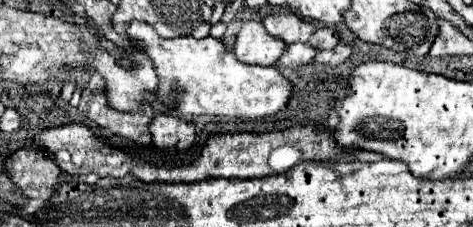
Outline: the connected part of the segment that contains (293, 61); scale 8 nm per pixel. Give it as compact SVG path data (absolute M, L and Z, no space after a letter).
M290 44L286 46L284 54L280 56L278 60L278 68L300 68L304 64L310 64L314 60L314 54L316 50L312 46L306 46L306 44Z

